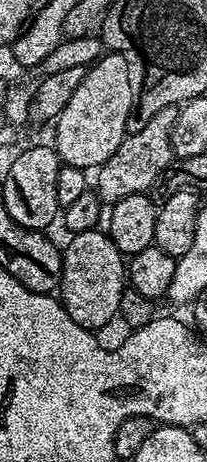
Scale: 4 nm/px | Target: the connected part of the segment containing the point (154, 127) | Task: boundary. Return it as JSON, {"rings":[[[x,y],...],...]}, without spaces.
{"rings":[[[166,108],[149,122],[145,122],[145,130],[137,130],[123,139],[121,146],[113,150],[113,158],[105,161],[93,176],[93,191],[104,205],[115,204],[121,198],[129,198],[129,194],[146,193],[147,187],[173,164],[171,151],[171,131],[175,125],[175,108]]]}

